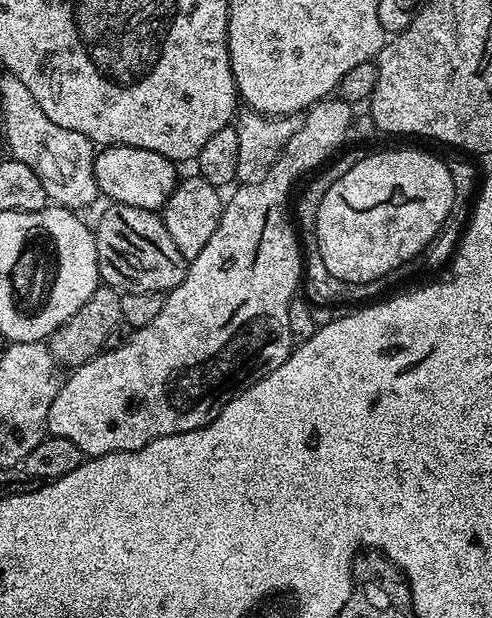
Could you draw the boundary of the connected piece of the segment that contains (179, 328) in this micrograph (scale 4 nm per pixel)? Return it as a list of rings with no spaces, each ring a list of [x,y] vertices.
[[[333,95],[325,97],[323,101],[317,101],[311,109],[303,114],[302,127],[298,127],[297,133],[292,136],[290,143],[286,143],[286,147],[280,152],[278,159],[270,166],[267,173],[263,177],[259,177],[257,181],[241,184],[240,190],[232,198],[230,196],[227,198],[224,213],[220,216],[218,223],[218,231],[214,231],[214,235],[210,235],[210,240],[206,243],[206,247],[202,247],[202,252],[193,261],[187,262],[188,270],[182,283],[178,287],[168,290],[162,311],[158,311],[158,315],[154,315],[154,319],[150,323],[146,323],[146,327],[135,330],[130,343],[122,343],[122,347],[117,349],[104,349],[94,359],[75,366],[67,374],[65,383],[58,391],[54,403],[50,403],[47,432],[51,436],[70,439],[70,443],[74,443],[74,447],[83,451],[85,458],[88,459],[111,453],[138,451],[159,437],[178,435],[208,425],[220,414],[222,407],[226,403],[230,403],[230,399],[234,399],[242,390],[250,388],[253,381],[261,381],[266,375],[270,375],[270,371],[274,371],[278,367],[282,367],[282,363],[286,363],[286,359],[292,354],[294,348],[294,342],[290,335],[290,303],[293,297],[297,296],[302,285],[302,248],[300,249],[299,243],[296,242],[297,230],[294,228],[293,218],[290,216],[288,196],[292,193],[292,184],[303,173],[309,172],[308,174],[311,174],[313,171],[319,170],[325,162],[335,158],[341,152],[342,146],[340,144],[347,139],[348,132],[352,129],[352,109],[353,106],[343,97]]]

